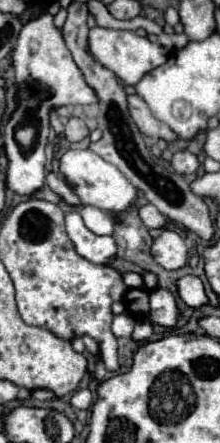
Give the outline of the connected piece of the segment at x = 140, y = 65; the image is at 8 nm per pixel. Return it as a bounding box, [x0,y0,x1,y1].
[88,26,168,84]

